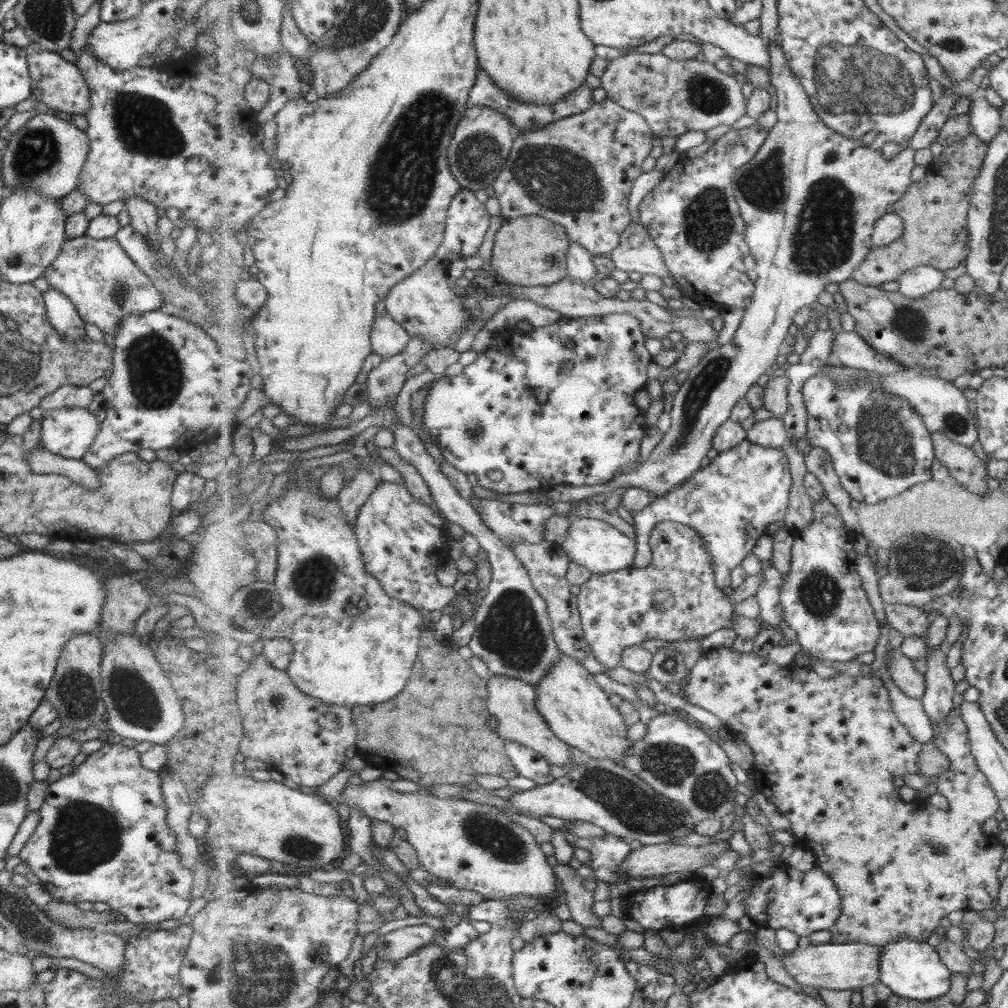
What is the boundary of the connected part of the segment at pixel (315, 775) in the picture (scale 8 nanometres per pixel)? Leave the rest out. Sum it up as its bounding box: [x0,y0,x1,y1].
[238,650,357,788]

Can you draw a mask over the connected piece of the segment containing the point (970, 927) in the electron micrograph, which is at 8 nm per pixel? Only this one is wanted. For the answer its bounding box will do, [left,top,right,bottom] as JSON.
[962,909,996,953]

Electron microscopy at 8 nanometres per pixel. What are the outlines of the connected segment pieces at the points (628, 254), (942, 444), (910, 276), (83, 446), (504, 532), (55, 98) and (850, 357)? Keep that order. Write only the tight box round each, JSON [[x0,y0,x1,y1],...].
[[611,223,670,278],[932,432,987,495],[897,265,945,298],[40,407,99,460],[474,498,555,546],[26,51,90,114],[832,331,907,374]]

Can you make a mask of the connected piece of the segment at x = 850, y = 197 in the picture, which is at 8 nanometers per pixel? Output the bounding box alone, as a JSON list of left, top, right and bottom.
[544,44,916,502]

